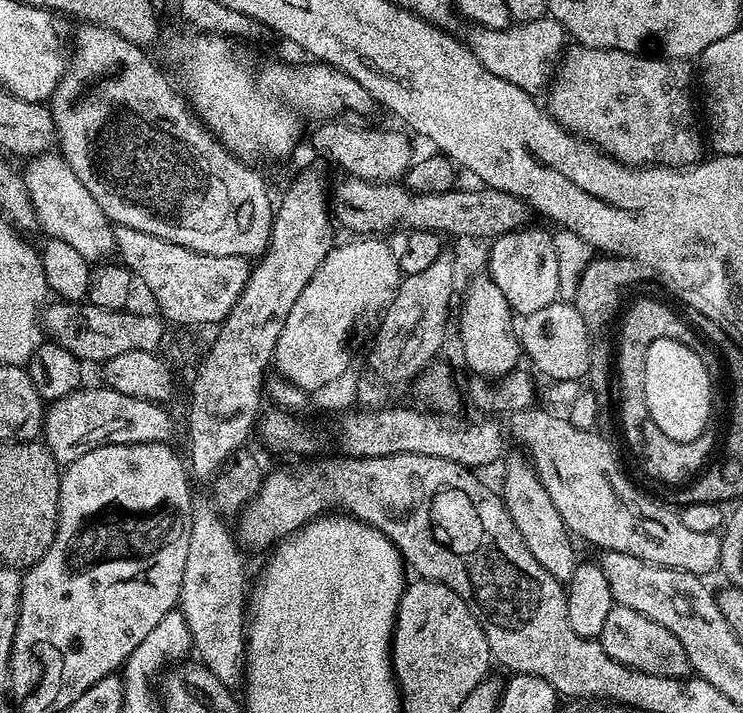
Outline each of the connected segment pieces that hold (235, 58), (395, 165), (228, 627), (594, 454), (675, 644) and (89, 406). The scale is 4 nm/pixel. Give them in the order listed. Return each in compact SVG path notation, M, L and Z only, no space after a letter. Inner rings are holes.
M221 34L187 35L172 48L172 60L180 67L179 91L186 97L192 111L200 117L201 124L228 151L245 162L280 160L290 155L300 140L300 120L324 122L345 112L357 112L359 116L368 118L372 111L377 111L378 105L370 90L358 86L350 74L331 68L329 64L307 62L297 68L291 68L288 64L264 64L259 68L250 57L244 56L240 49L232 45L235 43L229 37Z
M324 122L312 132L312 144L321 148L334 163L350 176L369 180L371 184L390 184L399 181L412 164L412 144L400 132L368 132L364 128L349 128L343 122Z
M193 499L190 550L186 554L186 570L182 570L178 611L190 626L192 647L195 655L200 655L197 656L199 663L208 668L222 686L236 690L246 680L244 560L233 529L223 522L215 503Z
M533 406L511 413L512 436L525 448L523 451L530 457L546 494L550 494L573 537L580 539L581 536L596 550L630 554L663 568L690 566L691 572L701 578L719 569L720 536L717 533L688 532L671 507L663 508L658 501L643 496L628 481L610 441L603 440L598 431L579 429L563 415L544 408ZM691 541L692 548L688 545Z
M616 604L606 614L606 622L602 625L599 636L604 652L623 668L633 668L642 674L656 674L662 678L684 678L689 675L686 650L682 650L682 642L666 630L666 626L658 626L646 614L638 614L638 610L630 610L626 606Z
M107 386L81 387L79 392L51 401L44 413L43 443L48 445L57 464L73 464L82 454L107 444L162 444L171 441L172 416L167 407L151 400L130 398Z

